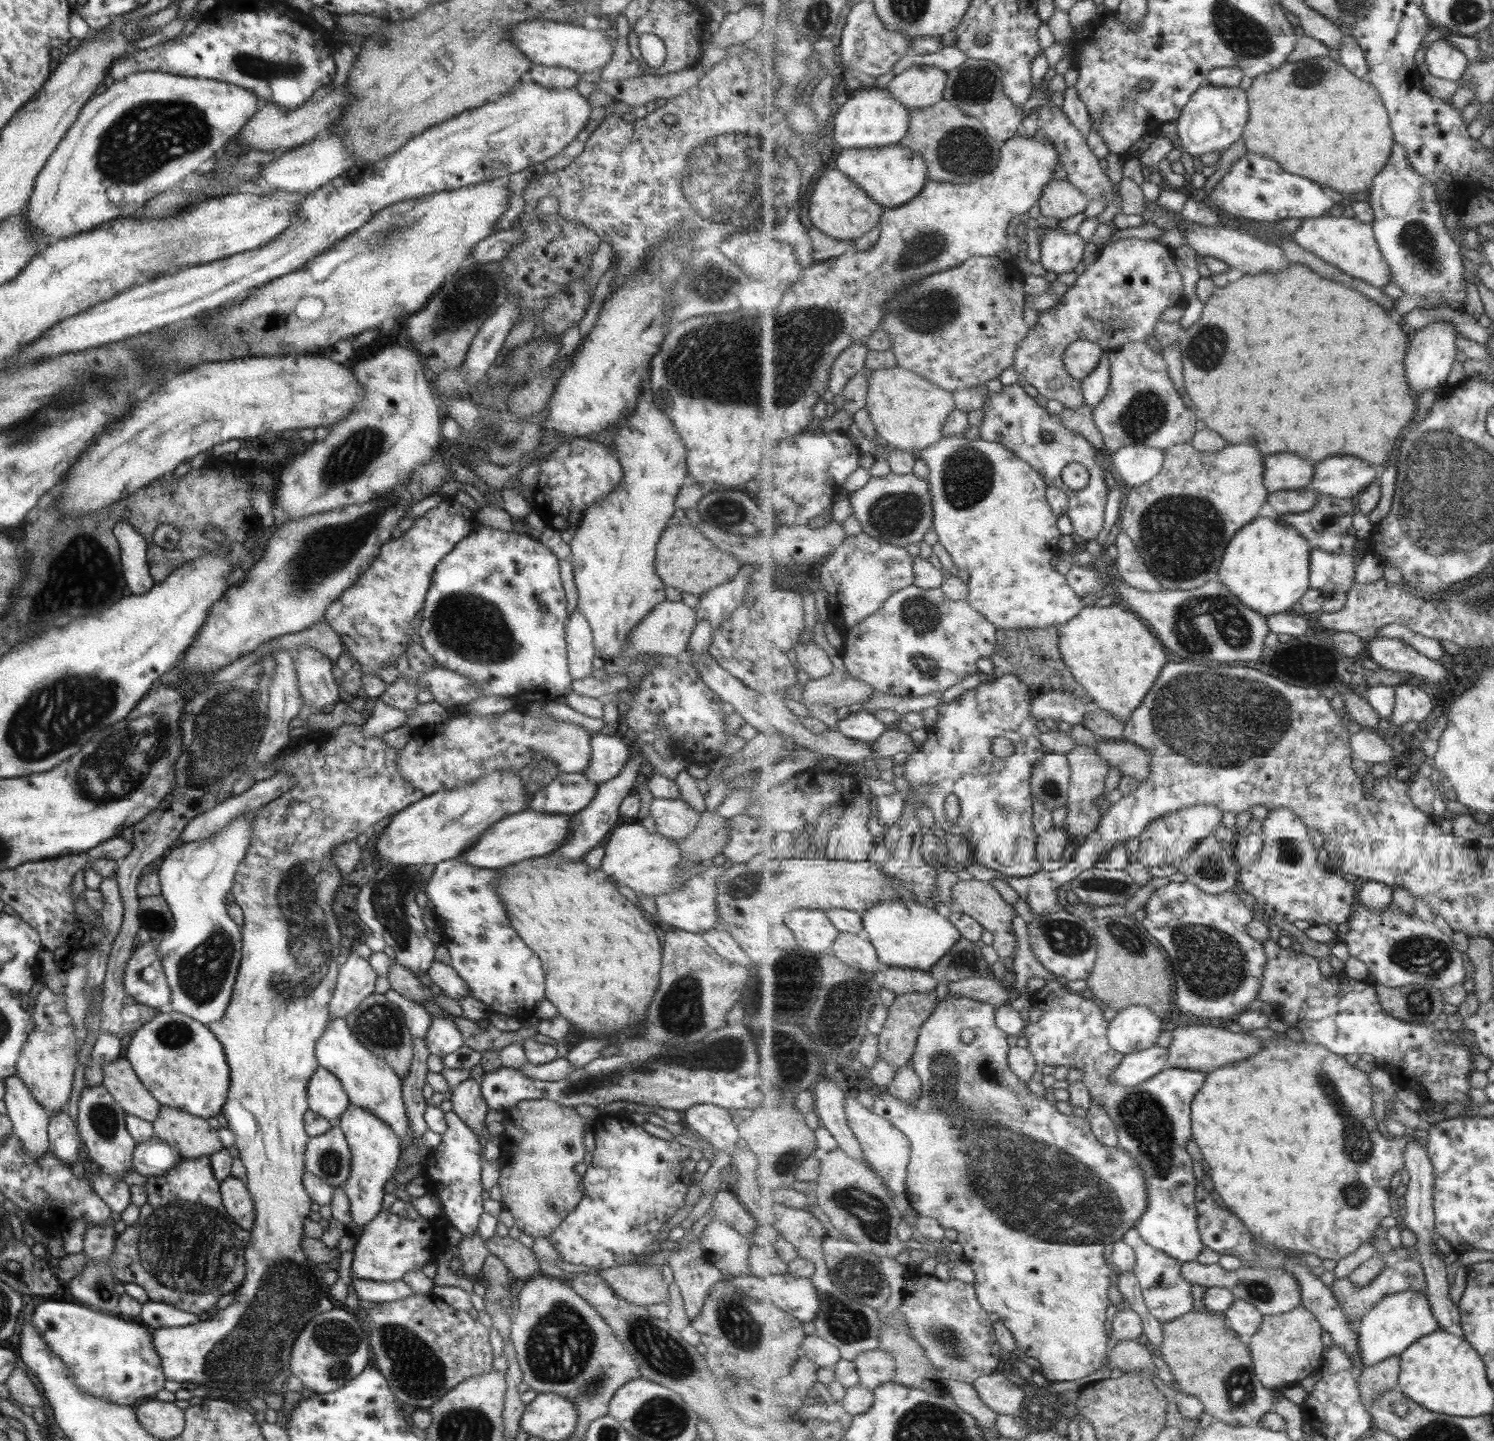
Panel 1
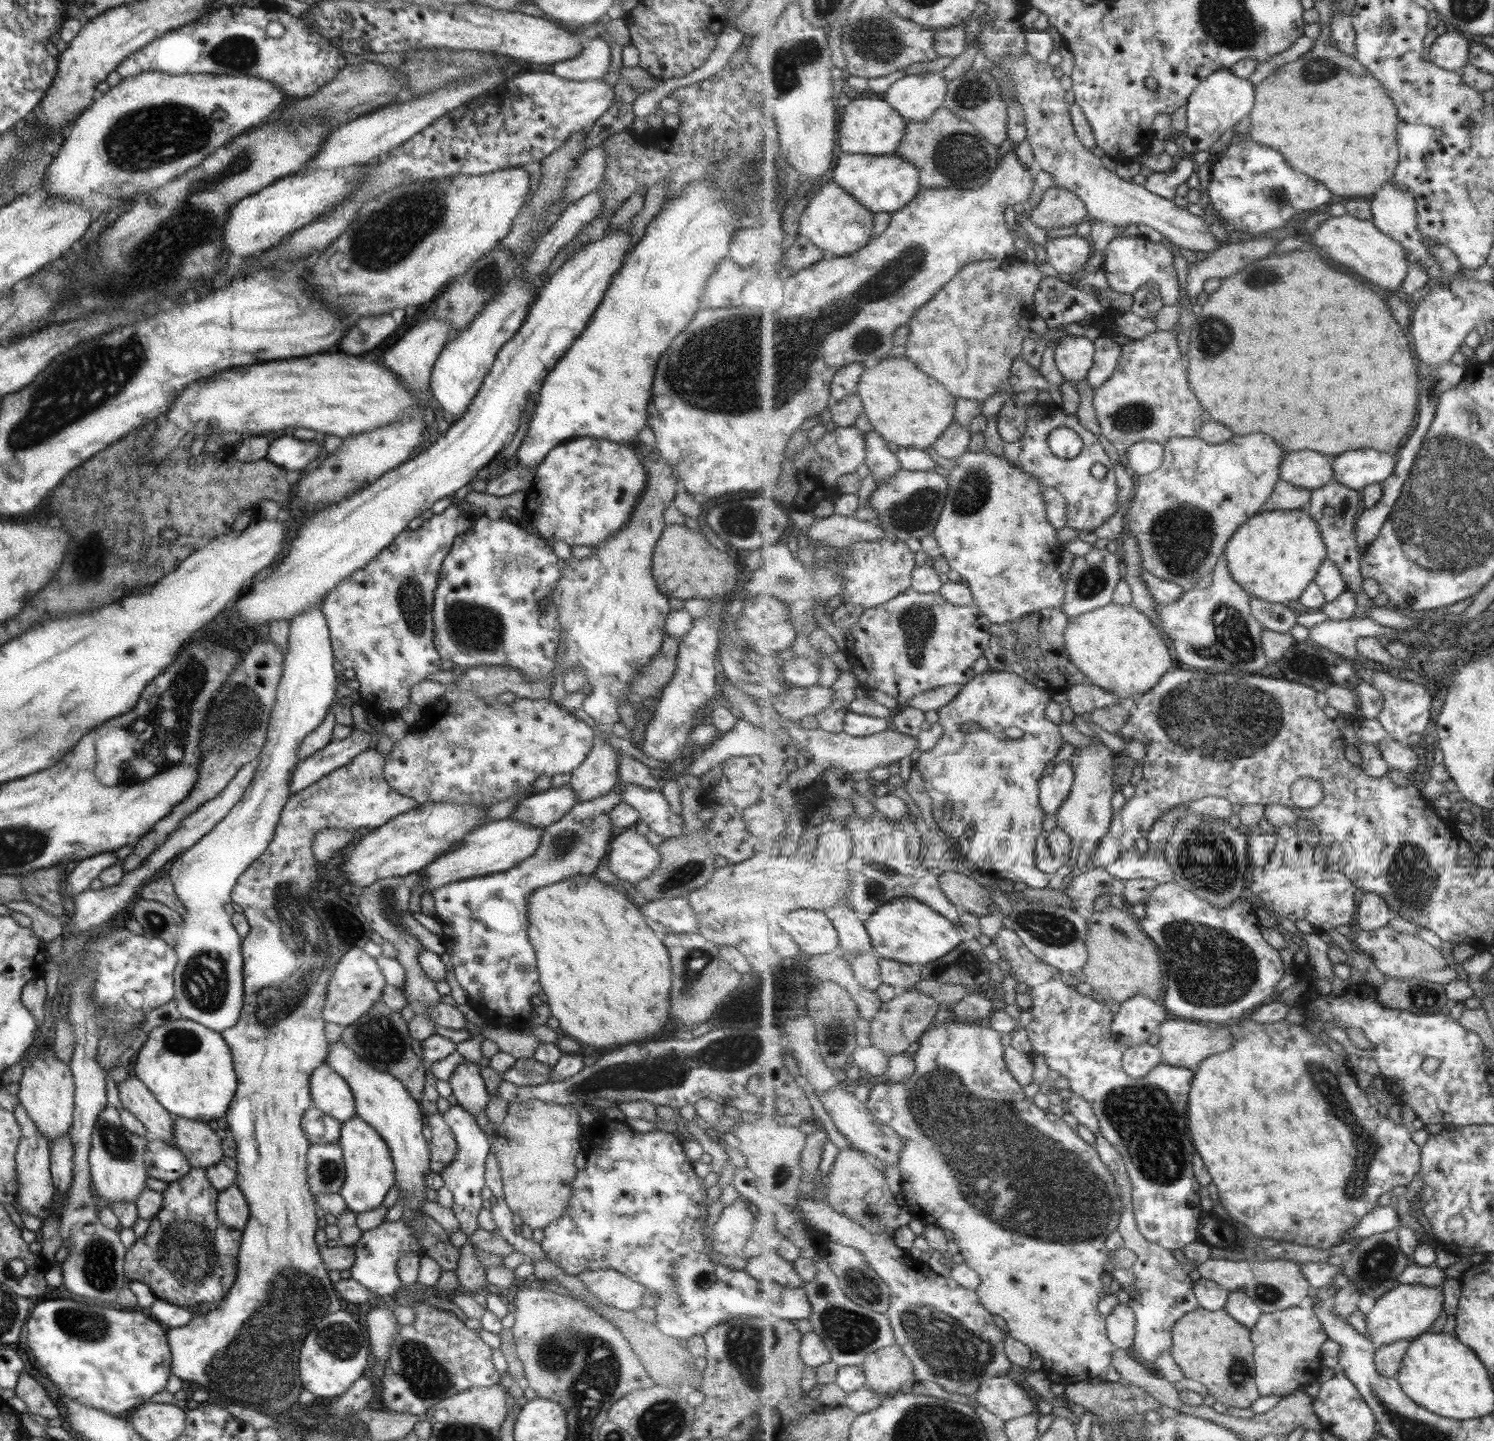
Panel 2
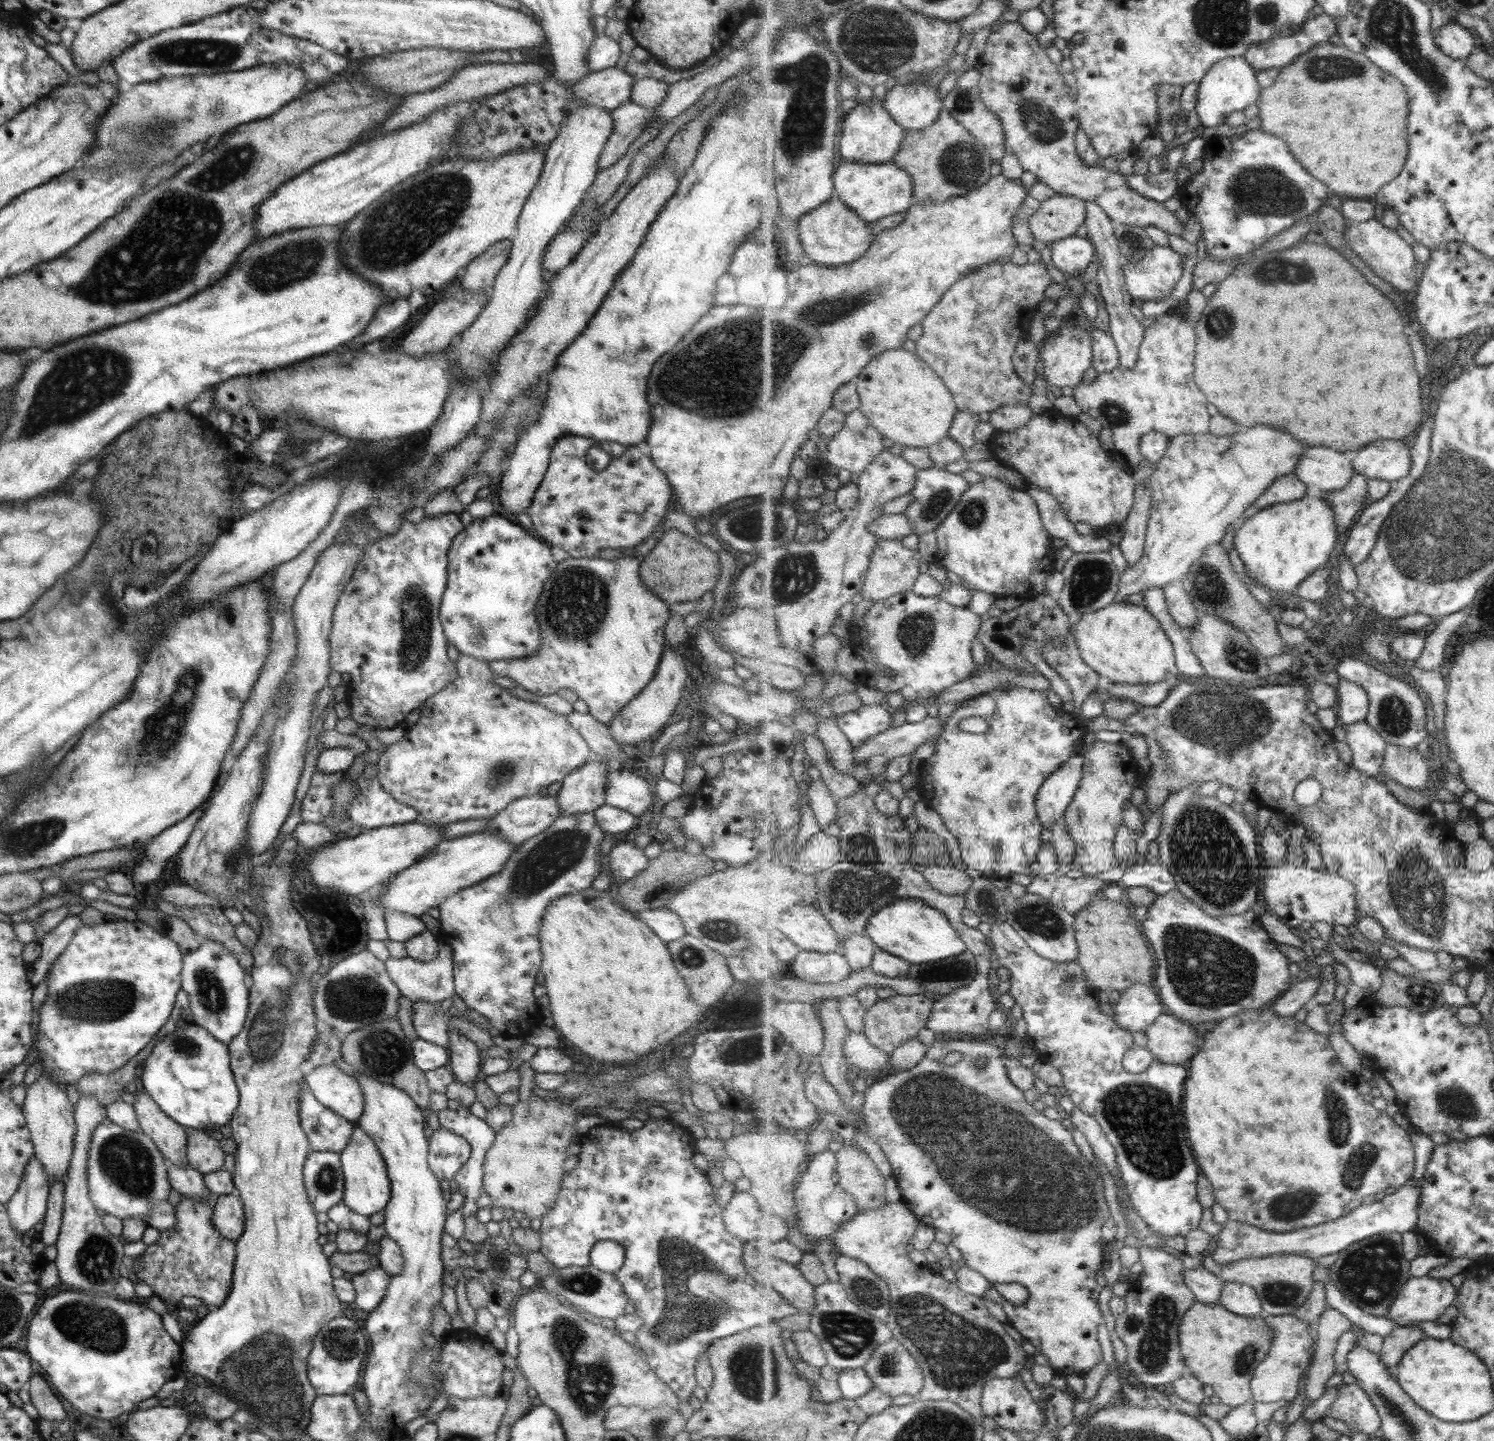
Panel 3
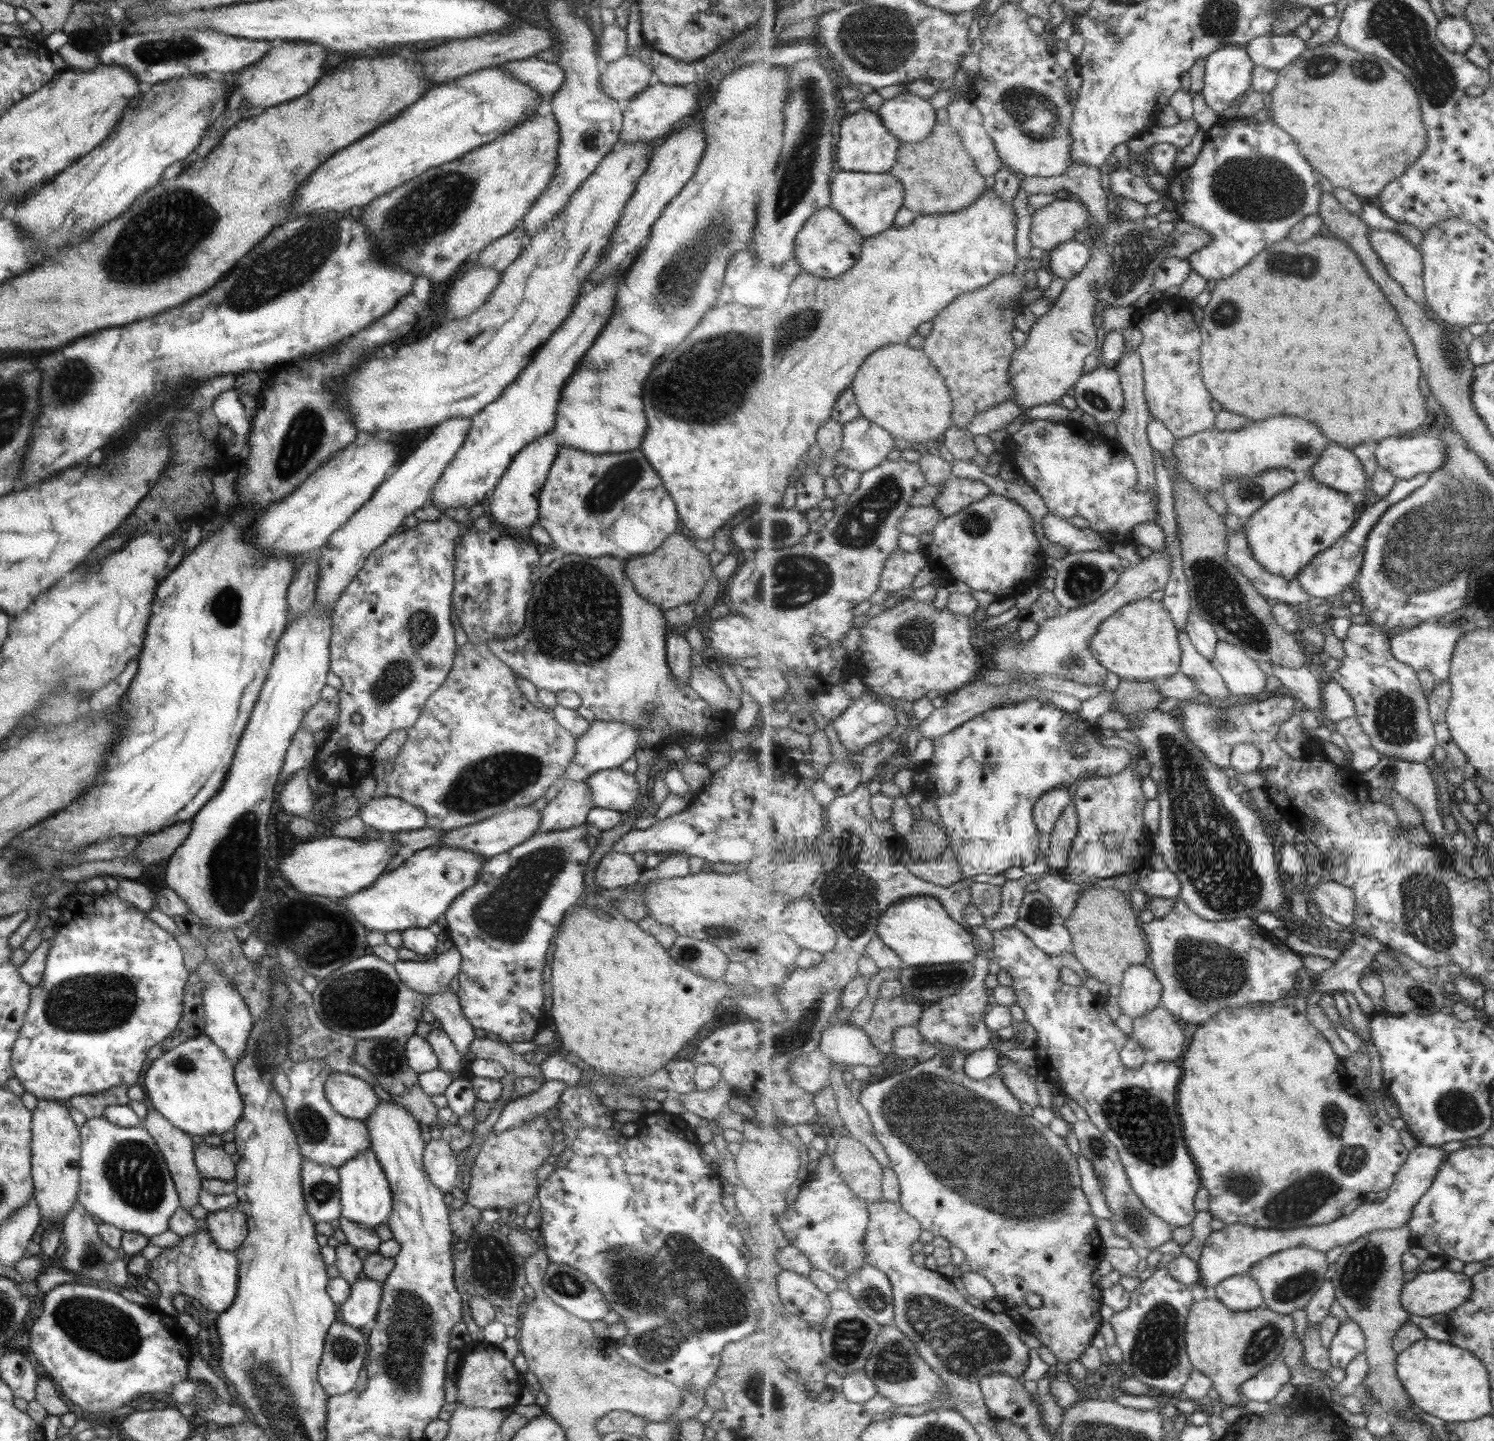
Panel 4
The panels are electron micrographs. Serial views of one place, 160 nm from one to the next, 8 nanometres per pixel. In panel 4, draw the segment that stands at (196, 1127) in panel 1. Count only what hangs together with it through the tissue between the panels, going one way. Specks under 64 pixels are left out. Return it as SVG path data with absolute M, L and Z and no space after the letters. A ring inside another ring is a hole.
M203 1141L194 1144L193 1163L202 1179L231 1182L235 1178L235 1166L221 1147L212 1147Z

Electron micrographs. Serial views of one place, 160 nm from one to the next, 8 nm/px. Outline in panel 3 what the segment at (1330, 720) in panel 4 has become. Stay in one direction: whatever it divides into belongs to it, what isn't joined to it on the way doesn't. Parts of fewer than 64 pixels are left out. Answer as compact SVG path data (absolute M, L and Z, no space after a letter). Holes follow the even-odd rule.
M1341 679L1337 686L1337 721L1341 725L1349 725L1365 721L1370 709L1367 690L1357 683Z

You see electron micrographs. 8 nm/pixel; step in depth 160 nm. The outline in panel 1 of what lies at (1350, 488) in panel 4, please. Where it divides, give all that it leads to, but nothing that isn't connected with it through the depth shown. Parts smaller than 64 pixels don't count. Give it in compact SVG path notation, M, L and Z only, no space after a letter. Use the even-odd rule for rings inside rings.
M1295 454L1266 456L1264 463L1265 484L1270 493L1309 488L1316 469L1314 462L1303 460Z

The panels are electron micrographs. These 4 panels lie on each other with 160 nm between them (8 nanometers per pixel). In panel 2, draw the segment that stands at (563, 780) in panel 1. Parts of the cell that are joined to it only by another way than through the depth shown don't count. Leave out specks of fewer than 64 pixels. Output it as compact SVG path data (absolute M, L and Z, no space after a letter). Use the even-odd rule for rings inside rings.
M566 783L558 787L550 786L538 793L525 797L508 816L518 823L530 827L545 828L556 823L564 814L567 814L576 804L576 794Z

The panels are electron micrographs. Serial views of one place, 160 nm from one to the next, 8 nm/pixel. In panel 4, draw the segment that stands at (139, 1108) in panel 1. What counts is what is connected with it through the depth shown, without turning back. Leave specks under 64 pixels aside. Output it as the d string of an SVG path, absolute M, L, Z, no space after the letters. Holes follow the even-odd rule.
M155 1110L147 1111L140 1126L145 1129L149 1134L149 1137L153 1139L157 1149L159 1149L159 1152L162 1155L162 1158L165 1160L165 1165L167 1166L171 1180L174 1183L178 1194L179 1207L188 1211L190 1206L197 1204L197 1193L199 1187L201 1187L200 1182L202 1180L195 1169L195 1164L193 1163L194 1144L190 1140L190 1136L169 1124L169 1122L167 1122L165 1118Z

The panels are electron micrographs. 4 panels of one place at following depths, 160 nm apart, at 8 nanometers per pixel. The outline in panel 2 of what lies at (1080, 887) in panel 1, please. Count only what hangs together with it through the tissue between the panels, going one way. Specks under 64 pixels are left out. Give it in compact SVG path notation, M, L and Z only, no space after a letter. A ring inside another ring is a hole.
M1089 868L1073 877L1063 889L1071 900L1073 909L1082 913L1085 906L1093 905L1103 894L1117 894L1125 900L1126 881L1113 876L1106 868Z

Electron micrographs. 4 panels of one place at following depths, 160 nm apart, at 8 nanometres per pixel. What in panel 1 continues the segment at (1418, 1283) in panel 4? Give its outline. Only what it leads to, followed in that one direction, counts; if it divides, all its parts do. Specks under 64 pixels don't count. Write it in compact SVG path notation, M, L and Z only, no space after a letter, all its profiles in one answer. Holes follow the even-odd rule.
M1405 1290L1390 1294L1368 1310L1357 1324L1360 1355L1367 1367L1375 1366L1392 1356L1400 1357L1414 1342L1437 1330L1439 1330L1438 1320L1434 1317L1426 1291Z

